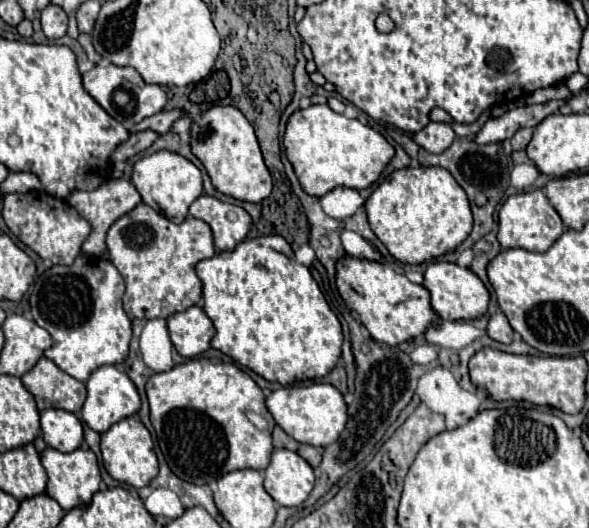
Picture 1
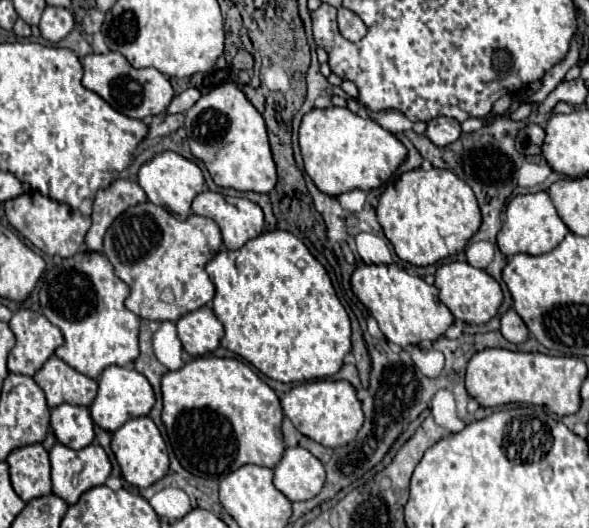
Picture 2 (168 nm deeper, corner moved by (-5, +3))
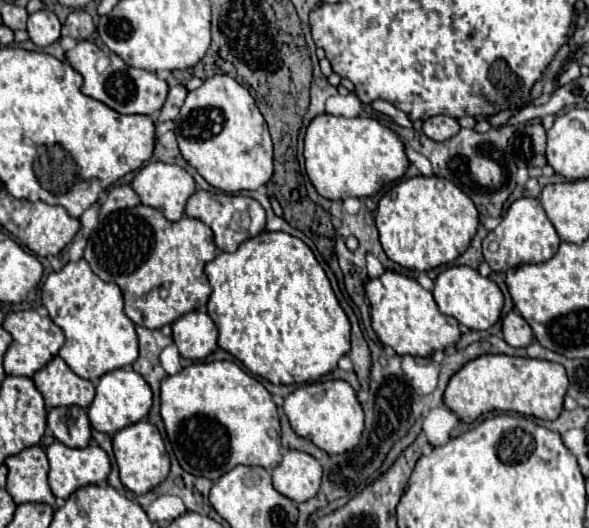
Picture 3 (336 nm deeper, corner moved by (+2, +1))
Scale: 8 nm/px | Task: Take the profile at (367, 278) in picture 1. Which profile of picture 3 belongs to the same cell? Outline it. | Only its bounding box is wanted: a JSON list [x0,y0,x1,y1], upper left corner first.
[364,270,460,356]

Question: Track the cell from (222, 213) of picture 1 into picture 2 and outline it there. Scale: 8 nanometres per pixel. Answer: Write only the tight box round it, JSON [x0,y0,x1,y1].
[193,192,263,250]

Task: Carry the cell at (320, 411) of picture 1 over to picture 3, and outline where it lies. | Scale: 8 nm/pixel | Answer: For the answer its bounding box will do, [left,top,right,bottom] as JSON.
[284,380,364,454]

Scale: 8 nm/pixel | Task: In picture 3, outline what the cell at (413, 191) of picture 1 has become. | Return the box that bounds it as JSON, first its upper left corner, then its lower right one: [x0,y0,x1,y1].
[376,176,478,272]

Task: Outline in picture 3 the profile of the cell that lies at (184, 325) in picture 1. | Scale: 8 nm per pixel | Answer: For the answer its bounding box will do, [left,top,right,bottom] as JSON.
[172,312,218,360]

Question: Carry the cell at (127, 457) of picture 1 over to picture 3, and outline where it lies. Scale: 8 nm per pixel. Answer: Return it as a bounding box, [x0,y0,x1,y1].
[112,420,170,494]

